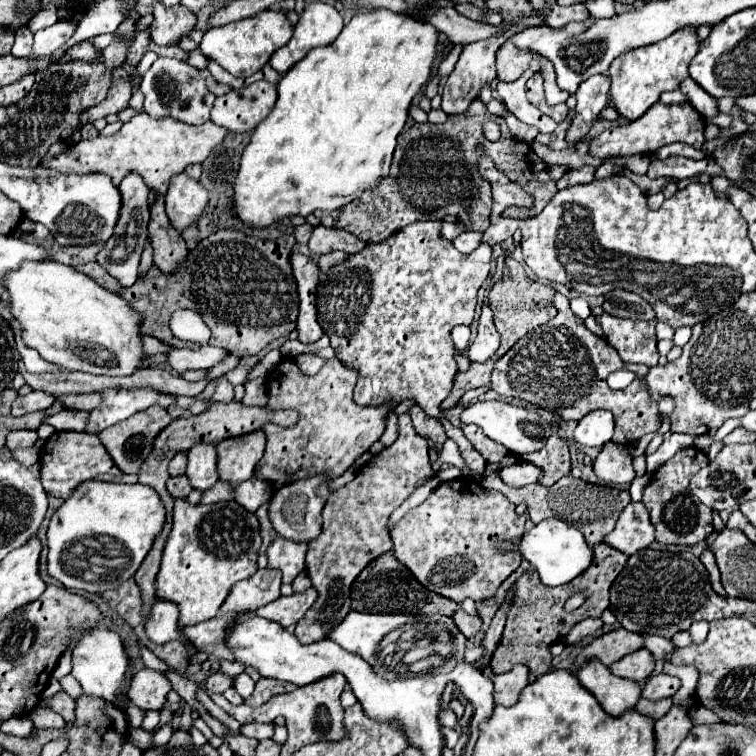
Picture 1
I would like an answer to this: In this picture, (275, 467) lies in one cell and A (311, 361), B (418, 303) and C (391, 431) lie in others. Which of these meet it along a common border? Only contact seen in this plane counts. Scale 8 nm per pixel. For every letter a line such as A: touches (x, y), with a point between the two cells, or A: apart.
A: touches (307, 373)
B: touches (355, 385)
C: touches (386, 424)

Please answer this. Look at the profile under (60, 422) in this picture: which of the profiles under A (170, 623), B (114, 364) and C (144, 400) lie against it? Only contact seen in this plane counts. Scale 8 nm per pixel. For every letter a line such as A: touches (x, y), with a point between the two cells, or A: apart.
A: apart
B: apart
C: touches (87, 420)

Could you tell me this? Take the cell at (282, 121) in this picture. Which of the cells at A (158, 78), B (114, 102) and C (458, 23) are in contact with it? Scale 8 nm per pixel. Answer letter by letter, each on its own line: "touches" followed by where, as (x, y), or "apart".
A: apart
B: apart
C: touches (430, 23)

